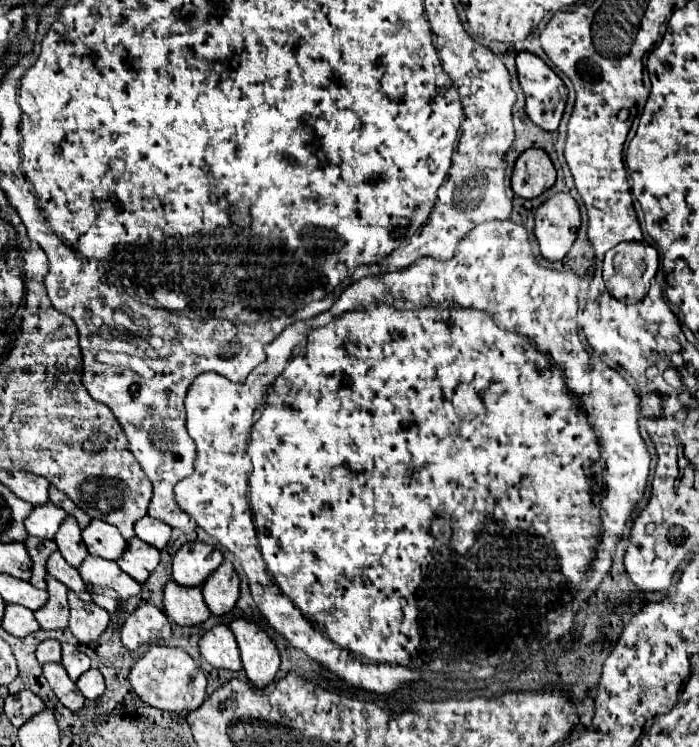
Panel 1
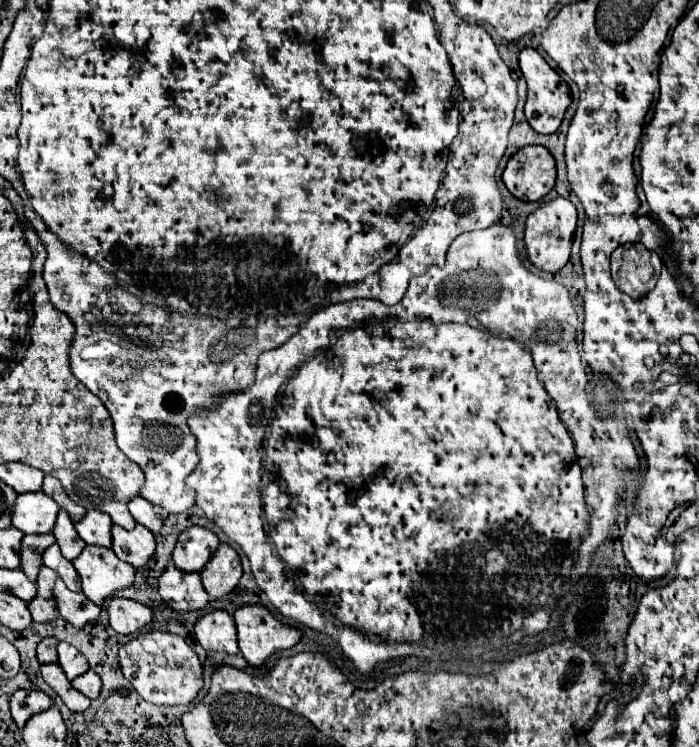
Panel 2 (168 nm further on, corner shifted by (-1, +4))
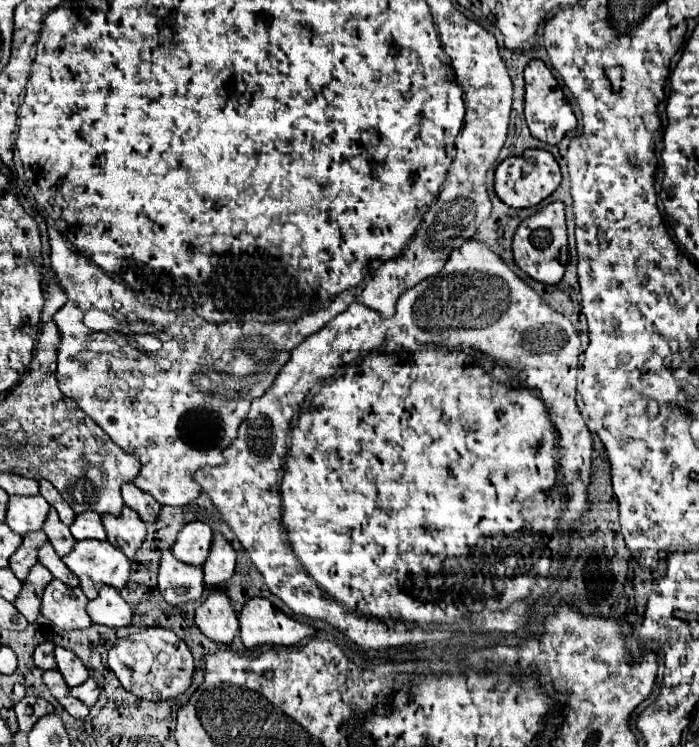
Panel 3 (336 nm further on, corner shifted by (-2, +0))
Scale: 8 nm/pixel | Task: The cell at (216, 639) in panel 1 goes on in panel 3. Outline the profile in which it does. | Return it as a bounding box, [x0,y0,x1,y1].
[195,590,239,644]

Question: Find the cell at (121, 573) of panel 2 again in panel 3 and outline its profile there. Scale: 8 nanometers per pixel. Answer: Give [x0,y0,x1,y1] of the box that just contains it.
[63,540,131,600]

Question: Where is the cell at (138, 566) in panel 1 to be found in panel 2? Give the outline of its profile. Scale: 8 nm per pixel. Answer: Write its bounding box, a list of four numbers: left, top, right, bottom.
[112,524,154,568]

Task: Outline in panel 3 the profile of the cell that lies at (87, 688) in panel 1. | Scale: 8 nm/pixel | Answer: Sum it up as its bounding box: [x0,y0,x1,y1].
[71,680,99,708]

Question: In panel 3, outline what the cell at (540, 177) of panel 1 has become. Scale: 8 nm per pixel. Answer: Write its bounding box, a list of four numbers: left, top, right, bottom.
[495,150,561,208]

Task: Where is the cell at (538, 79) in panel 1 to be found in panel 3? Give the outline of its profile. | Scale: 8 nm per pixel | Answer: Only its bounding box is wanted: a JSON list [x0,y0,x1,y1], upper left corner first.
[525,60,577,144]

